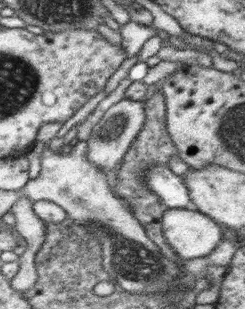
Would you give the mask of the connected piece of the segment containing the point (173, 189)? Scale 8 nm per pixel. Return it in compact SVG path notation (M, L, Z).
M151 164L144 175L146 186L155 192L165 208L192 207L189 190L181 176L174 174L165 164Z

